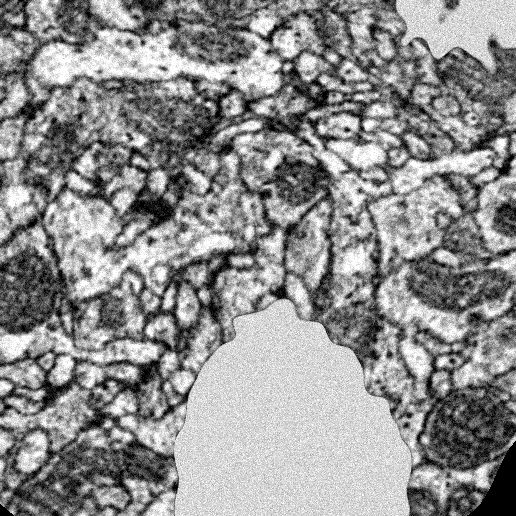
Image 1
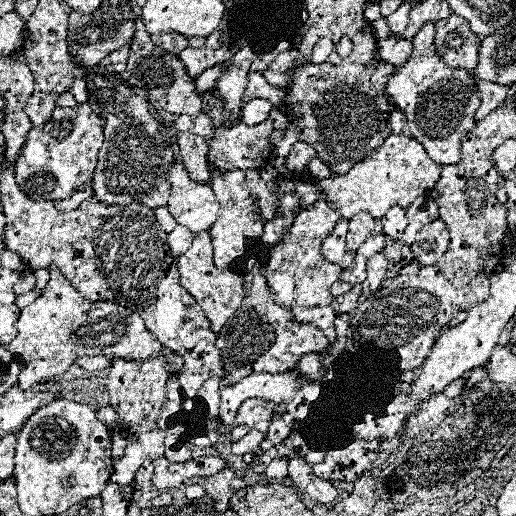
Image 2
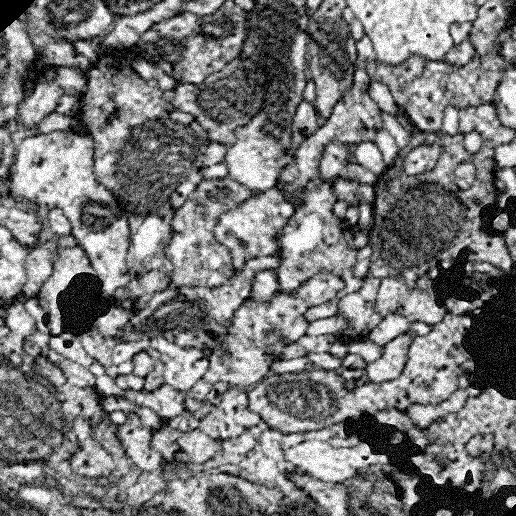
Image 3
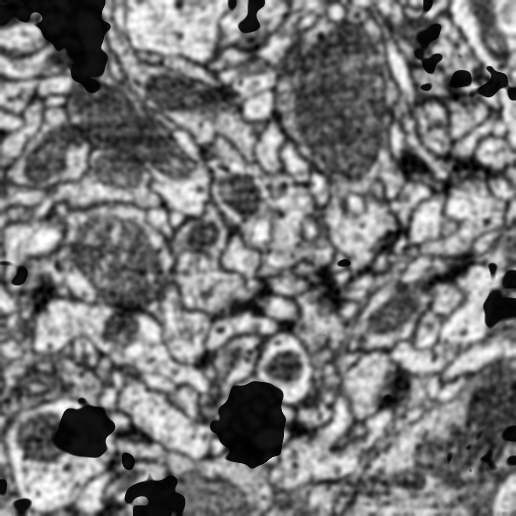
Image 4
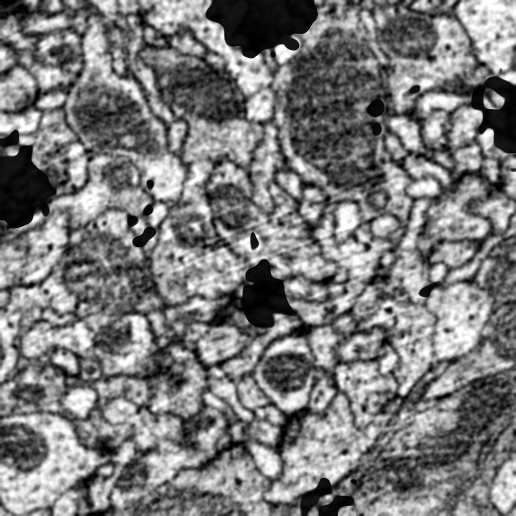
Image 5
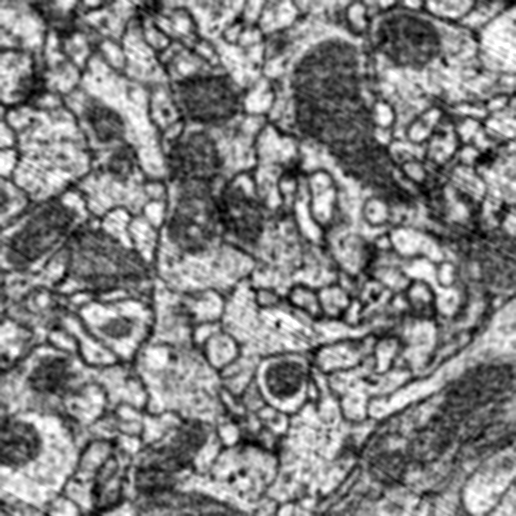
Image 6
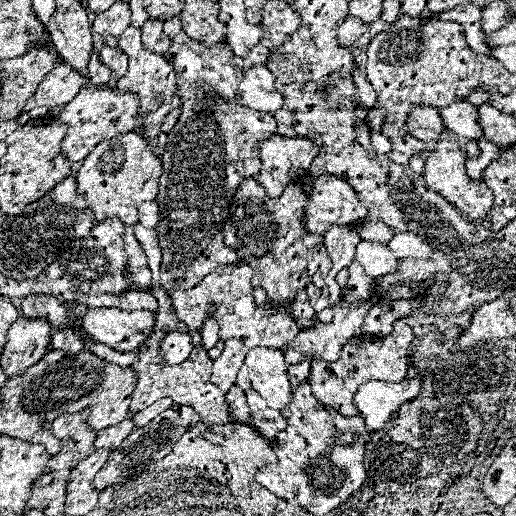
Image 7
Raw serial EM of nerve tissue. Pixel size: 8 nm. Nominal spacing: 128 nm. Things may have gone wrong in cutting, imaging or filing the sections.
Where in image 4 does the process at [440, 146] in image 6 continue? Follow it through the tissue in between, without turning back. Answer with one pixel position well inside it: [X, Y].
[462, 116]

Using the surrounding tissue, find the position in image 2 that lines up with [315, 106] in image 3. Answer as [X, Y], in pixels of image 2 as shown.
[189, 125]

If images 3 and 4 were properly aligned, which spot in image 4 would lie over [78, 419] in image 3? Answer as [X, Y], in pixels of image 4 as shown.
[244, 485]

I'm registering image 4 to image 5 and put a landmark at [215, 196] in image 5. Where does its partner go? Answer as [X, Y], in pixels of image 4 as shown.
[228, 197]

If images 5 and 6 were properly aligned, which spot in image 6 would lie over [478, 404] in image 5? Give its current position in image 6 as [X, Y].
[473, 404]

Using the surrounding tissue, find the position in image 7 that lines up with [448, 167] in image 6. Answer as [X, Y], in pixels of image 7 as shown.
[459, 170]

